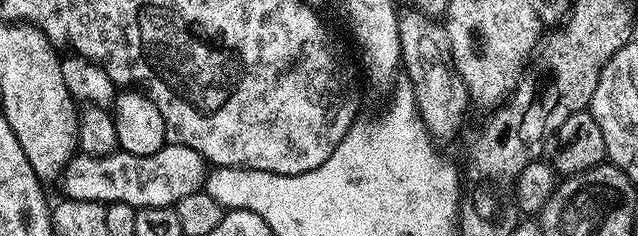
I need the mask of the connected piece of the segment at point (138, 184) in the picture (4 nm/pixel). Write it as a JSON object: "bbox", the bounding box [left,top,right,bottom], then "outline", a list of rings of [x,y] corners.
{"bbox":[58,143,206,208],"outline":[[[165,143],[162,150],[158,150],[158,160],[148,160],[144,156],[135,156],[129,152],[121,152],[115,150],[106,156],[88,156],[83,154],[77,154],[73,156],[72,160],[63,168],[58,176],[58,183],[60,182],[60,188],[64,191],[63,195],[69,200],[89,200],[90,202],[98,202],[105,206],[113,204],[114,202],[126,202],[130,206],[137,208],[170,208],[177,204],[182,199],[182,194],[194,194],[201,191],[203,179],[206,175],[206,162],[202,159],[197,152],[190,150],[188,146],[182,146],[181,144]]]}

